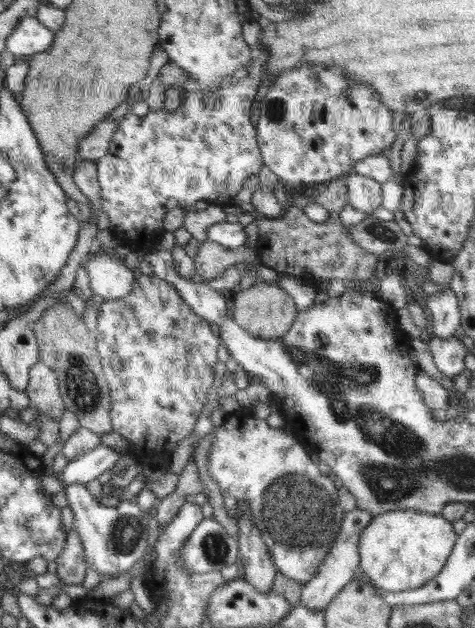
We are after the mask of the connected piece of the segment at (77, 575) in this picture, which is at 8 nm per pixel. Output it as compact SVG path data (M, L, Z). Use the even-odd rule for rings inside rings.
M73 528L67 533L65 546L55 558L56 576L63 583L81 585L86 574L86 562L83 556L83 545L80 536Z

